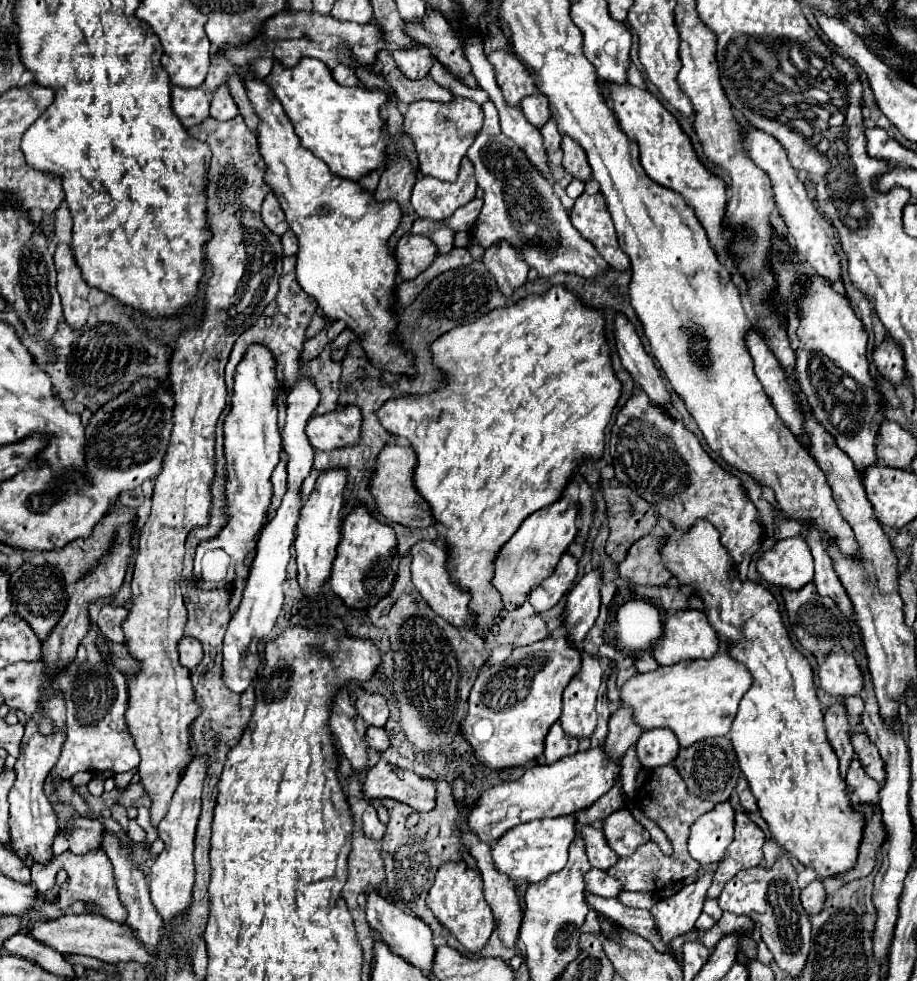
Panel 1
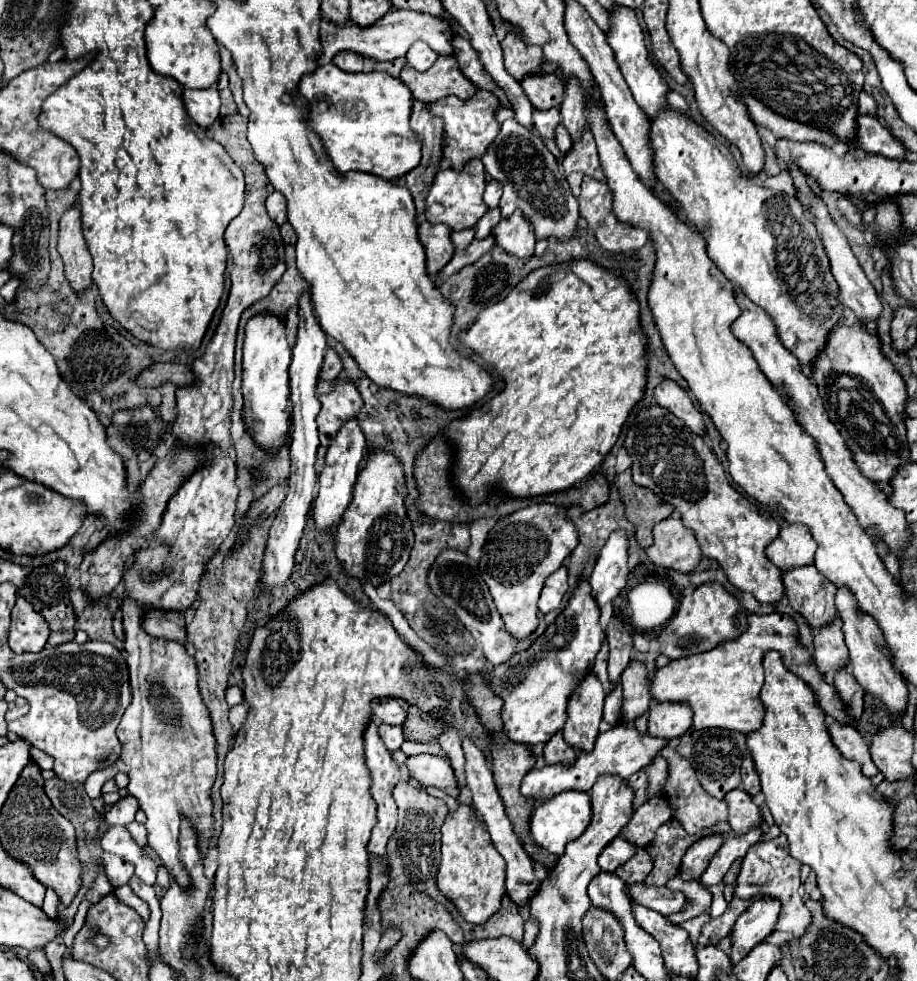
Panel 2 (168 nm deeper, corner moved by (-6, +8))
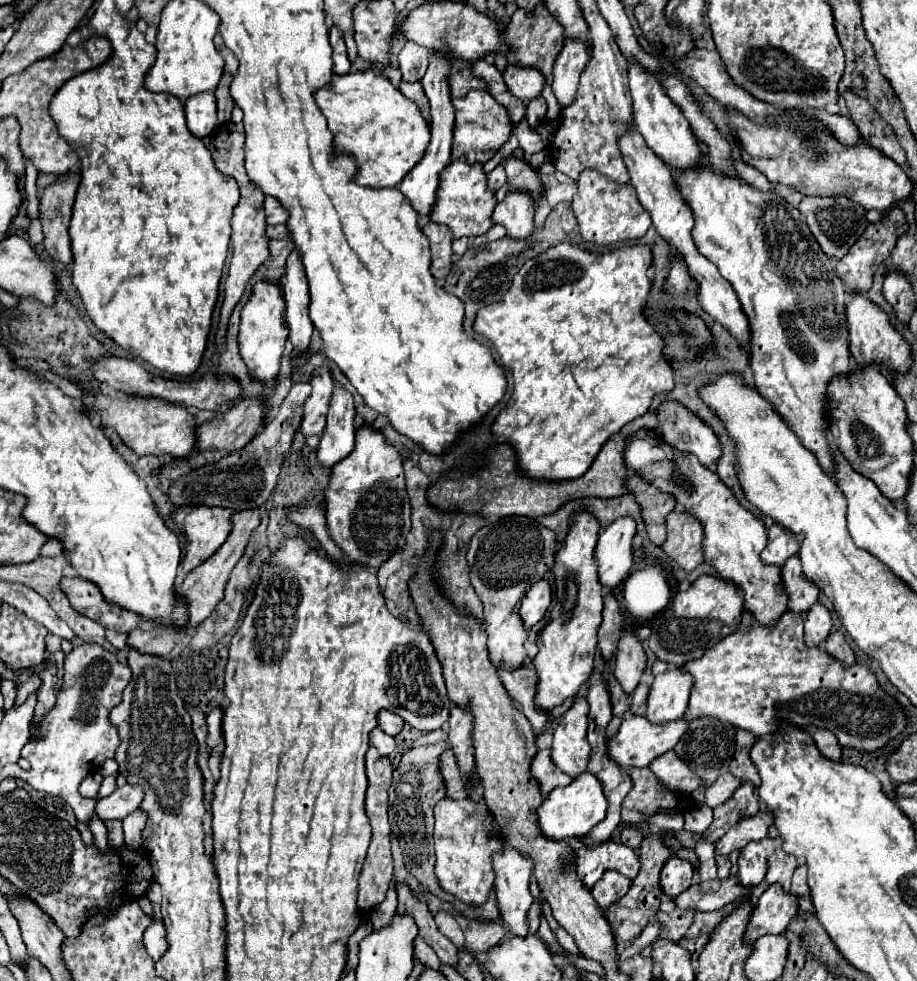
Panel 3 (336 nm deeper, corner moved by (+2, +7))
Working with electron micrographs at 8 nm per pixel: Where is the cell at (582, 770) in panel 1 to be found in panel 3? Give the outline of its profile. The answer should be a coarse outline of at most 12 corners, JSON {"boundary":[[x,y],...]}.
{"boundary":[[643,715],[623,719],[607,739],[621,769],[647,767],[673,749],[687,729],[649,725]]}

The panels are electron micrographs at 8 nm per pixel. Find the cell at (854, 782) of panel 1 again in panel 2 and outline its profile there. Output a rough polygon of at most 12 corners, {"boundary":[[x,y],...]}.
{"boundary":[[829,722],[835,748],[857,760],[867,778],[879,774],[869,746],[855,726]]}

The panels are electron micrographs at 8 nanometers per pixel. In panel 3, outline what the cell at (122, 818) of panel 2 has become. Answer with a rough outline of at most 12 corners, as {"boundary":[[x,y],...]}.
{"boundary":[[115,789],[97,801],[101,821],[125,819],[141,803],[141,789]]}

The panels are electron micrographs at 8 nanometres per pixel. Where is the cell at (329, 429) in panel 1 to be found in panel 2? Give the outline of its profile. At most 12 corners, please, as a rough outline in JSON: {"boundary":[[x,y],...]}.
{"boundary":[[337,380],[321,394],[319,440],[329,446],[337,430],[363,408],[359,390]]}

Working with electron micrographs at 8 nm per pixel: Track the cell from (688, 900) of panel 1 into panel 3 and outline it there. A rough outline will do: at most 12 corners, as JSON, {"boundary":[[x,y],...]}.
{"boundary":[[769,811],[745,817],[715,843],[715,855],[729,855],[749,841],[767,837]]}

